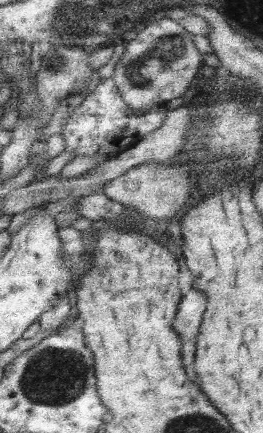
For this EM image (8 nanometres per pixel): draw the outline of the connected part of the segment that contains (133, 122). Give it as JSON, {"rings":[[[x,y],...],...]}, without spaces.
{"rings":[[[112,76],[99,83],[95,90],[84,97],[80,105],[72,109],[59,136],[65,143],[64,150],[72,152],[75,158],[102,154],[111,159],[118,152],[128,150],[140,139],[146,138],[146,134],[152,134],[158,126],[162,126],[168,112],[168,106],[165,108],[164,104],[154,105],[146,112],[130,107]]]}

